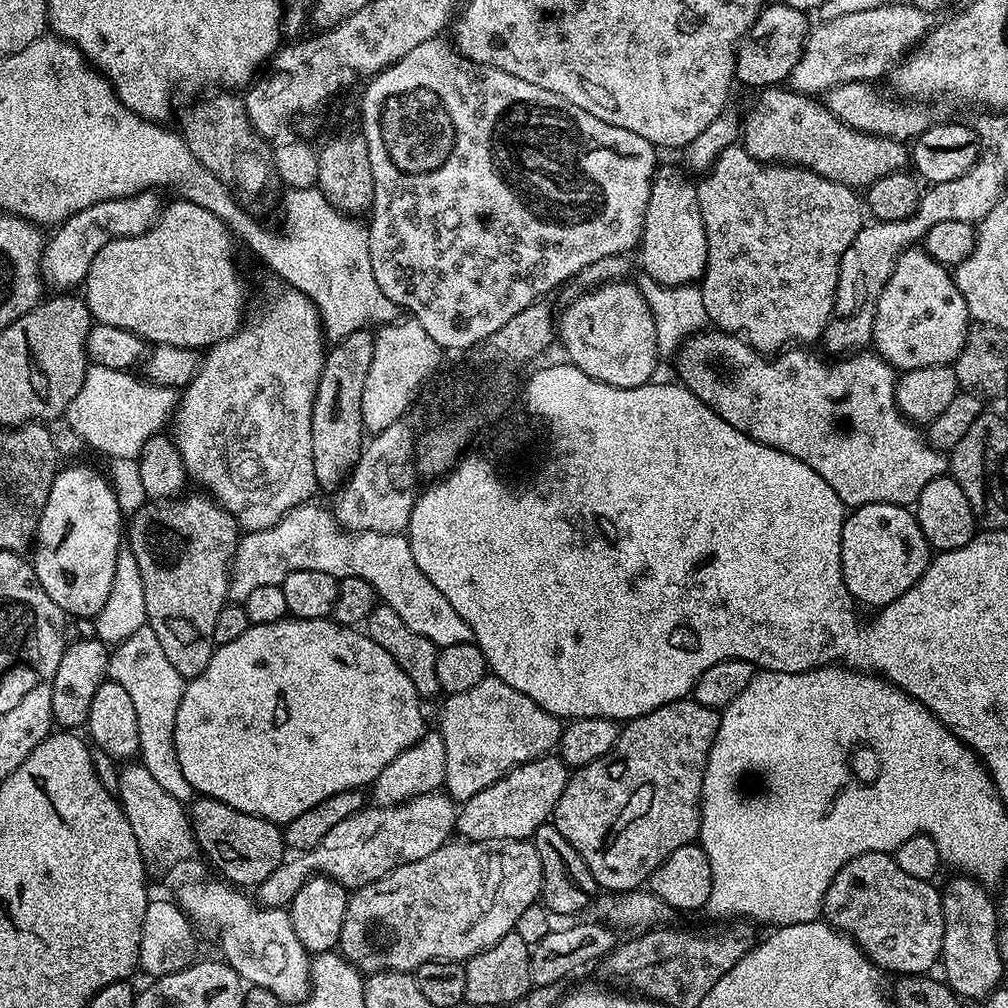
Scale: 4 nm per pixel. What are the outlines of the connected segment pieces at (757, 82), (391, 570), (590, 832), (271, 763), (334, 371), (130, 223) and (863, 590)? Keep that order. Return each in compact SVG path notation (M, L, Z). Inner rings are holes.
M782 2L761 8L760 16L742 37L735 51L736 80L749 84L752 90L771 88L787 81L798 58L804 53L804 43L810 31L809 13Z
M305 502L291 508L282 519L266 530L243 535L230 568L230 596L243 602L258 586L281 584L294 570L322 570L337 581L362 578L370 582L377 597L388 604L414 630L436 644L437 649L472 640L470 626L446 602L442 590L418 570L407 535L394 533L352 532L341 527L331 511L319 508L316 502Z
M691 698L675 700L666 706L658 706L658 710L650 710L650 714L642 714L638 718L627 721L620 729L620 737L617 738L614 748L611 748L602 758L590 762L584 768L575 769L569 775L566 790L562 790L562 798L558 798L551 819L555 823L556 829L562 834L562 838L566 838L566 842L570 842L570 846L574 846L574 850L578 850L578 854L582 854L590 874L595 878L601 889L608 888L604 890L612 894L639 889L652 875L653 870L663 860L670 858L670 854L674 854L674 850L678 850L678 846L686 846L699 837L702 782L704 781L704 771L708 765L708 755L712 749L712 743L719 725L720 712L717 709L702 706L697 700Z
M285 618L269 624L253 624L246 630L246 634L242 634L242 638L219 645L213 652L206 670L185 683L174 726L174 749L177 751L183 777L192 787L193 793L221 800L226 802L226 806L234 806L234 810L261 816L264 820L273 820L275 824L283 826L298 818L298 814L306 814L310 806L318 806L318 802L334 794L360 790L371 785L372 781L378 778L380 771L390 766L394 758L398 758L398 754L402 754L424 737L426 725L420 704L422 698L414 690L414 682L406 678L406 670L402 670L402 666L398 666L398 662L394 662L394 658L390 658L390 654L386 654L386 650L382 650L378 642L371 640L367 631L357 630L346 624L337 624L331 618Z
M362 328L344 337L341 340L335 341L327 349L324 357L324 365L322 366L322 374L318 378L318 390L314 394L314 406L312 407L312 457L314 458L314 478L317 485L323 488L339 489L345 483L346 477L352 471L352 468L359 460L361 448L366 443L366 429L364 426L364 419L362 418L362 390L366 390L366 374L370 374L370 362L374 362L374 342L376 341L375 335L369 329Z
M155 191L139 192L126 198L98 202L65 220L53 231L56 233L50 236L40 258L40 274L45 285L49 289L56 288L52 290L60 294L79 289L90 270L90 262L94 262L98 250L102 250L106 242L123 236L141 236L156 223L162 211L162 203L156 196L159 195Z
M863 504L861 508L851 509L844 518L842 542L838 551L840 569L853 601L861 605L869 604L872 610L879 610L906 594L906 590L910 590L914 582L922 578L930 563L930 545L922 534L915 515L907 507L898 504Z

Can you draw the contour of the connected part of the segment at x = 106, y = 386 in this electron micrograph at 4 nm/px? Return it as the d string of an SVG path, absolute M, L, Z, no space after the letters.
M89 365L82 390L74 396L64 415L70 427L88 447L108 456L109 459L139 456L142 446L169 423L178 403L175 388L153 384L129 371L113 370L108 366Z

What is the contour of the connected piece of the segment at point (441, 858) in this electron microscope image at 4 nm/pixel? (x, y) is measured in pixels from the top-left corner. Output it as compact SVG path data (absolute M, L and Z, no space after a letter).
M531 839L526 840L497 840L495 842L449 842L443 844L434 854L426 854L426 858L418 858L418 862L399 864L388 876L378 878L366 886L355 889L349 895L346 914L342 922L342 934L338 951L349 964L359 968L361 973L374 972L411 972L415 973L418 966L422 966L431 960L455 960L467 962L474 954L478 954L484 948L494 946L508 932L513 931L518 922L522 910L526 910L531 904L537 903L542 896L542 858L538 858L538 850Z

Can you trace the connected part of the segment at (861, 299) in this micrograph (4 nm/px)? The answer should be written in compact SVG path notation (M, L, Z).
M981 158L976 161L962 178L954 178L950 182L931 185L921 195L918 210L910 218L900 220L873 221L863 225L853 242L840 256L839 270L841 285L852 288L852 306L854 311L846 316L833 317L828 321L822 337L822 345L834 353L842 356L865 349L872 339L873 318L876 313L877 300L885 288L886 282L893 273L897 258L911 244L923 241L934 222L966 222L975 225L984 219L986 214L1000 200L1005 191L1005 173L1001 172L999 164L992 158Z

